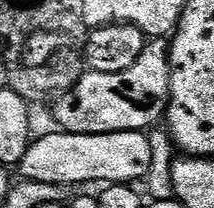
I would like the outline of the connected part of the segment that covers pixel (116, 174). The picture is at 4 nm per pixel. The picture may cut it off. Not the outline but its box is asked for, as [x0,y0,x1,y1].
[17,130,152,185]

